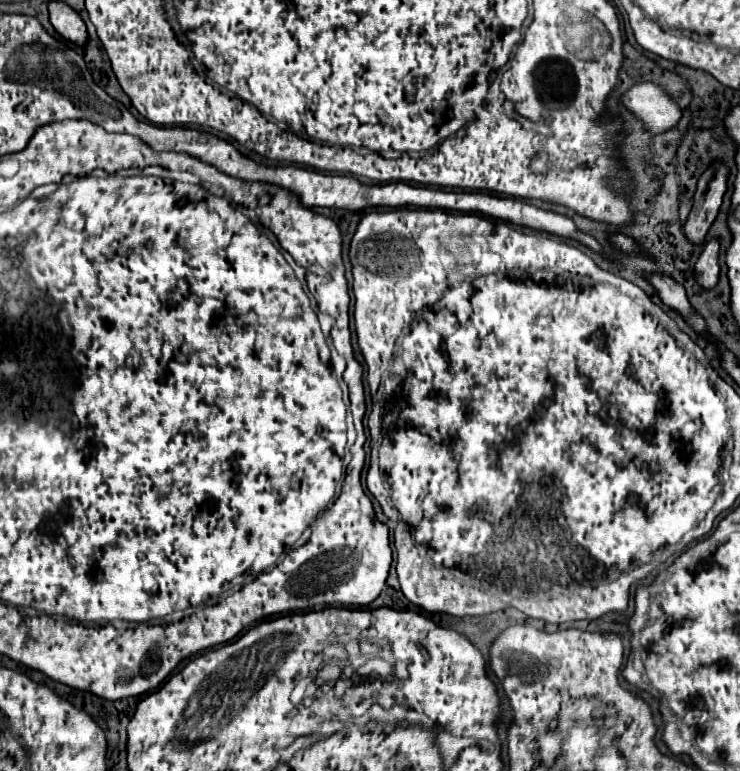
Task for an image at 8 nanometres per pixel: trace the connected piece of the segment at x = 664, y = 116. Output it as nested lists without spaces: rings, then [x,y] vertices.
[[[648,81],[632,87],[622,97],[622,103],[646,121],[646,129],[652,135],[670,129],[680,119],[680,107],[664,93],[662,87]]]

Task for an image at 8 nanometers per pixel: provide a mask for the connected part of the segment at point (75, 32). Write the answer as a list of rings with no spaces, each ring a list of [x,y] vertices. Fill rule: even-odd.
[[[50,1],[48,11],[50,11],[50,23],[62,37],[66,37],[78,45],[86,43],[86,39],[88,39],[86,25],[72,7],[68,7],[62,1]]]

